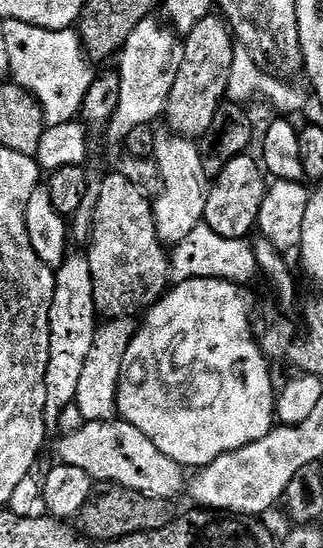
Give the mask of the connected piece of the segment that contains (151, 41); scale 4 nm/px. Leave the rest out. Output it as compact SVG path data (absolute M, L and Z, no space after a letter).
M148 17L129 33L129 41L125 41L118 56L117 70L121 81L121 97L117 101L117 113L105 128L105 134L111 139L126 141L129 132L137 129L137 125L151 125L155 118L162 116L167 110L169 93L173 89L173 81L177 81L177 73L183 60L183 44L180 36L170 26L161 24L155 17Z

